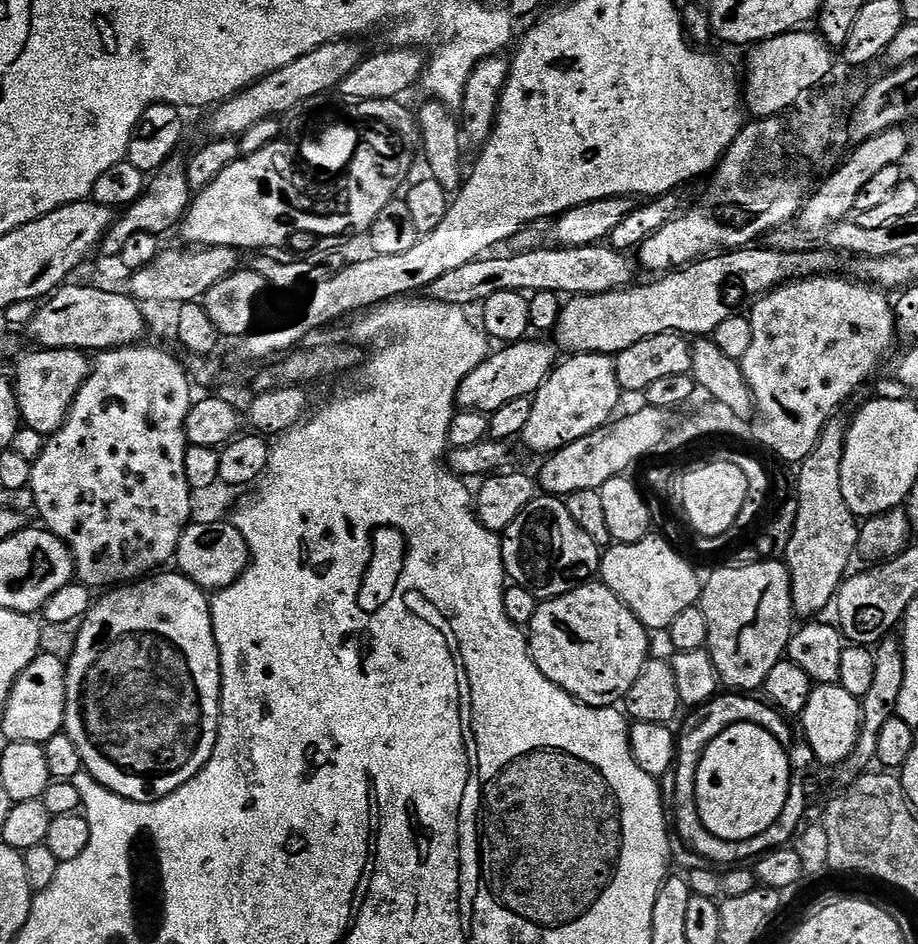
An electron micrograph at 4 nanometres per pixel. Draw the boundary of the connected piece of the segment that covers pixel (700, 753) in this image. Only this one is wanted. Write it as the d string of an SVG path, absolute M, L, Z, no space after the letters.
M699 727L694 737L690 739L679 739L676 758L674 761L674 771L671 773L672 780L672 804L670 800L670 820L674 825L674 832L680 835L680 840L696 856L701 856L701 861L711 862L713 865L724 864L723 866L736 866L739 861L736 856L744 857L745 861L751 861L752 858L748 852L728 852L724 844L720 844L722 838L710 834L698 814L698 802L696 801L696 771L700 765L700 760L704 757L704 751L710 746L713 738L713 731L709 728Z

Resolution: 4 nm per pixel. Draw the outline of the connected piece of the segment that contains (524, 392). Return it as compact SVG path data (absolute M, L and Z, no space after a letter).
M525 338L514 344L504 344L500 348L489 354L481 364L474 370L470 370L470 374L466 374L464 381L460 383L460 389L456 395L457 405L465 412L483 412L491 414L496 412L502 406L506 406L506 402L514 402L514 398L531 398L536 395L537 390L544 385L546 378L552 369L558 363L558 348L555 343L549 342L547 339L536 338L540 340L532 340L533 338Z

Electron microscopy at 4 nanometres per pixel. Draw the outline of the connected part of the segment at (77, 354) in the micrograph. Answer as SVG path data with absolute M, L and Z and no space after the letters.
M40 348L35 351L26 353L16 364L16 401L21 421L47 438L63 426L78 390L89 378L90 360L78 348Z

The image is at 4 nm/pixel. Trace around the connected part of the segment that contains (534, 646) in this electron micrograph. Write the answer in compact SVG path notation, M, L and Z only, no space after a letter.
M603 582L579 584L566 594L537 603L526 635L538 670L563 692L592 708L619 705L650 659L649 629Z

